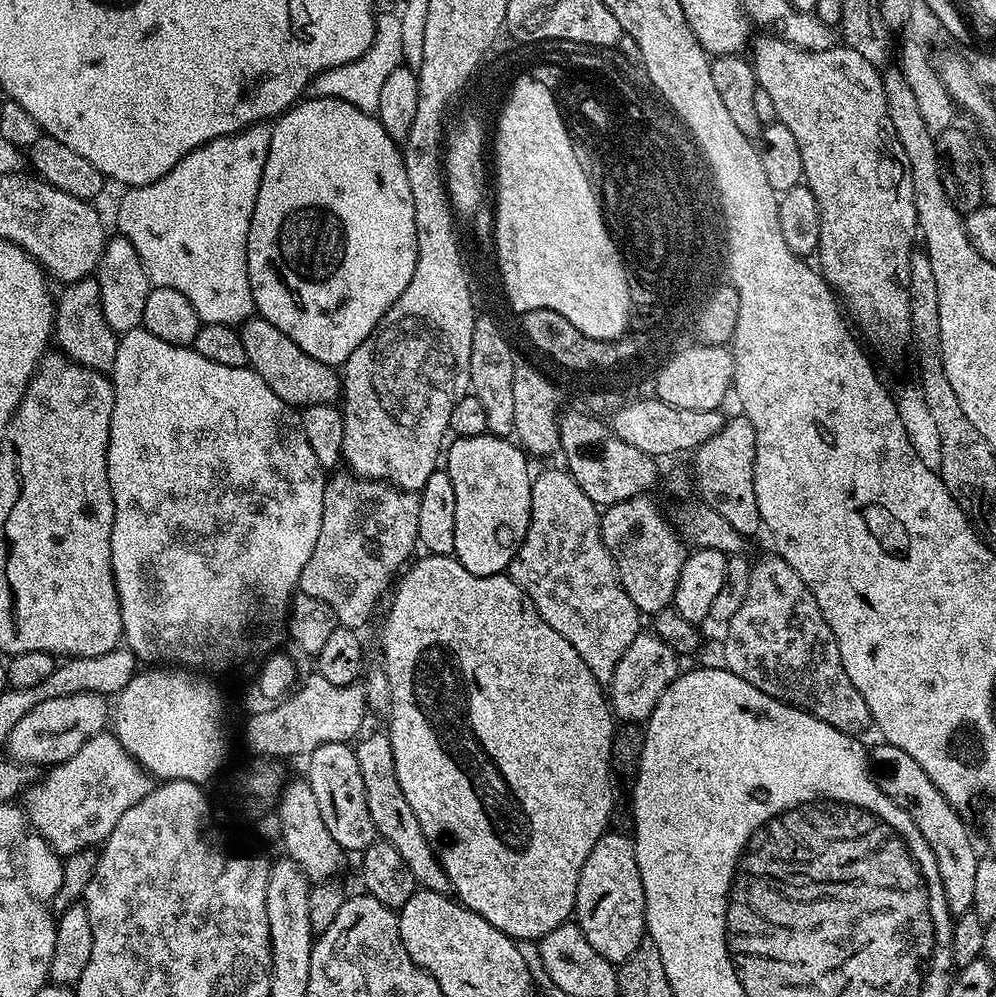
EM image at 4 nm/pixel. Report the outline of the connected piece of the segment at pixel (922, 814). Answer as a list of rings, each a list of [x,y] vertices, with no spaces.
[[[880,742],[880,745],[870,752],[870,767],[876,778],[876,785],[879,786],[887,796],[922,830],[922,838],[930,846],[930,850],[938,858],[938,874],[942,878],[942,886],[946,894],[946,902],[953,917],[961,916],[972,911],[974,902],[974,881],[978,871],[980,856],[976,852],[976,844],[964,825],[964,820],[959,811],[952,807],[952,804],[926,778],[926,770],[906,754],[906,750],[898,750],[898,746],[887,742]]]

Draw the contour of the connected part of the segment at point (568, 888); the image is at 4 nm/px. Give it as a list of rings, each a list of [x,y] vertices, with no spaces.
[[[428,554],[423,558],[425,560],[417,559],[399,577],[395,585],[396,593],[395,588],[391,593],[392,605],[388,608],[388,617],[384,620],[382,667],[386,678],[390,678],[392,703],[392,711],[386,716],[386,731],[390,746],[394,746],[394,770],[398,770],[398,786],[402,786],[406,802],[410,802],[414,814],[418,814],[418,822],[422,822],[426,838],[435,847],[455,899],[474,914],[486,918],[490,926],[502,930],[502,934],[511,940],[539,942],[543,936],[550,934],[550,930],[569,923],[576,911],[578,878],[582,874],[582,866],[586,858],[590,858],[590,850],[594,850],[598,838],[610,828],[608,819],[612,816],[614,781],[610,771],[614,715],[609,697],[598,678],[590,674],[590,666],[578,658],[578,650],[574,650],[574,646],[570,646],[570,642],[566,642],[566,638],[562,638],[554,626],[542,619],[534,602],[530,602],[528,595],[512,581],[511,576],[470,574],[470,570],[456,561],[455,555]]]

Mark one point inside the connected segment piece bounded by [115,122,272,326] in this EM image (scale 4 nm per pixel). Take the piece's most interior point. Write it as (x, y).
(190, 227)

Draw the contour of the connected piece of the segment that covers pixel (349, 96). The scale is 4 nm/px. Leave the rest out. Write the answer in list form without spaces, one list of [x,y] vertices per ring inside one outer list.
[[[381,11],[376,18],[374,42],[370,42],[370,50],[349,64],[334,66],[330,70],[320,72],[308,84],[307,95],[318,98],[338,98],[342,102],[350,102],[350,106],[358,106],[358,110],[375,113],[378,97],[382,95],[382,85],[396,68],[404,64],[402,54],[402,22],[395,11]]]

